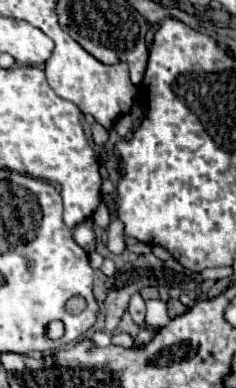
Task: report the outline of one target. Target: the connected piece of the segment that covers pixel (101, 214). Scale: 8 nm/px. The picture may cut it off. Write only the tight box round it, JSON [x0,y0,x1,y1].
[93,198,109,228]

